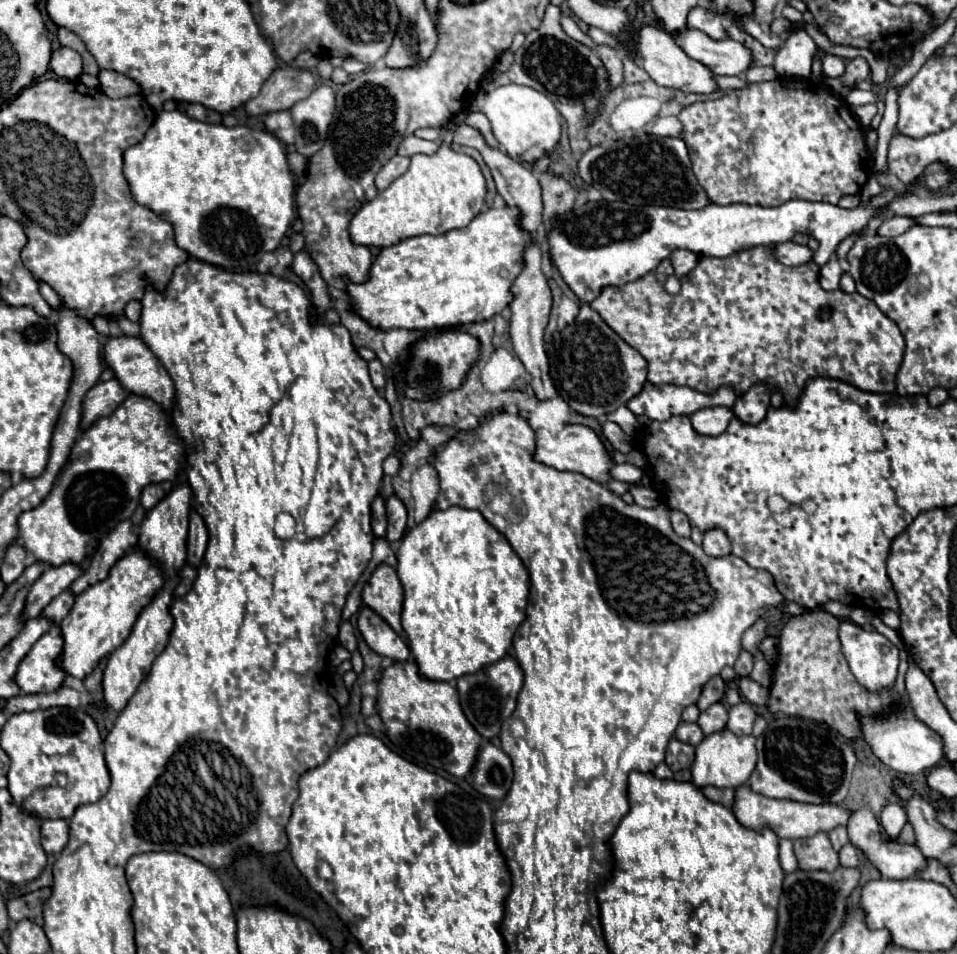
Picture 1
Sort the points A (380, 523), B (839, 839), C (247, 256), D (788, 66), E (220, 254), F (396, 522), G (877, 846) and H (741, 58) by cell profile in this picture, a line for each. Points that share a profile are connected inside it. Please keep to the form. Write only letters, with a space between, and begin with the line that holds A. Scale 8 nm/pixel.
A
B
C E
D
F
G
H

